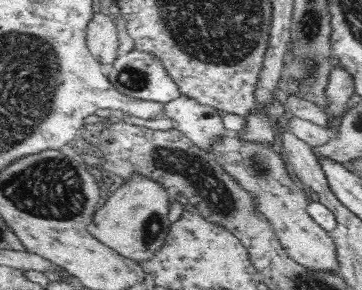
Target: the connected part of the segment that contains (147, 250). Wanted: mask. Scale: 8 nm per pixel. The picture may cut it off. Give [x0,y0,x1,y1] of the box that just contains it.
[87,174,171,262]

